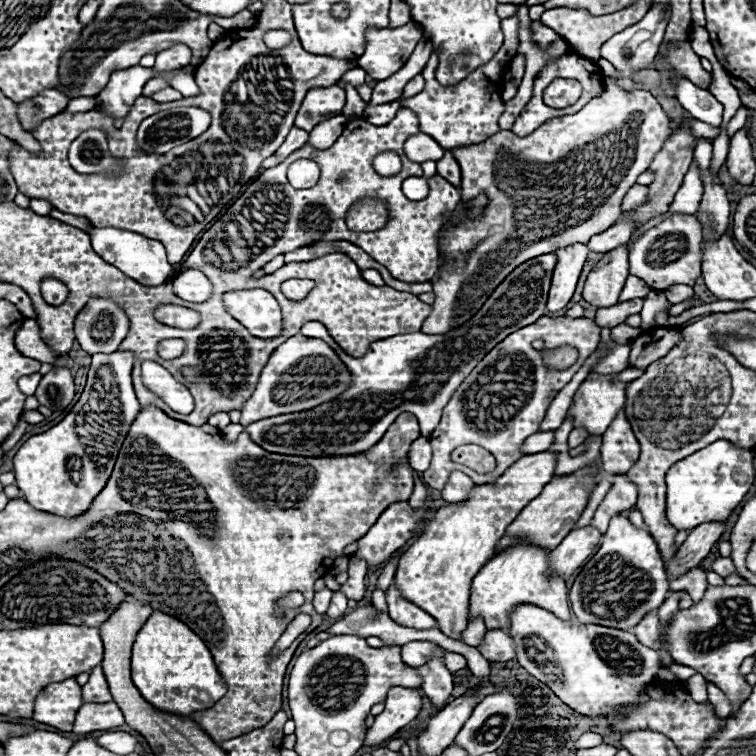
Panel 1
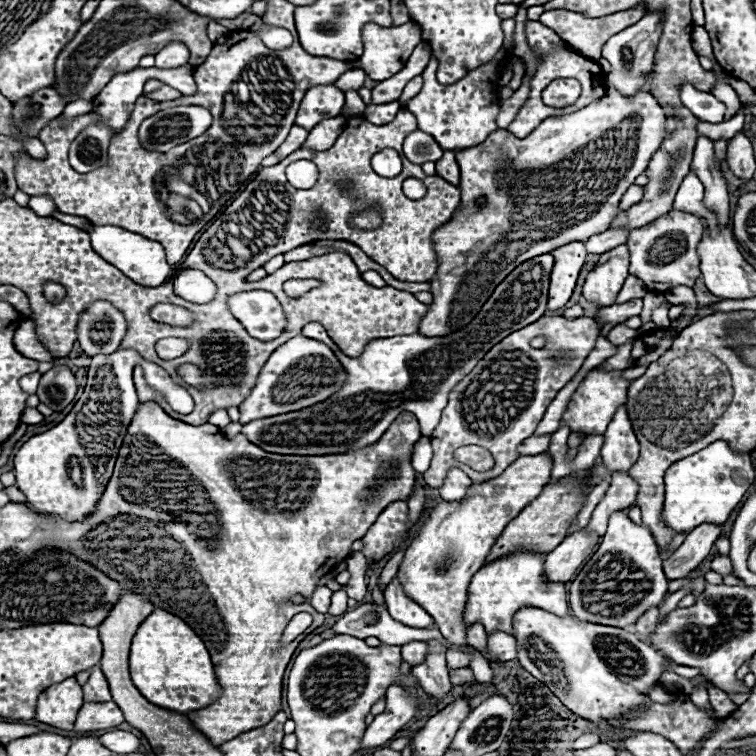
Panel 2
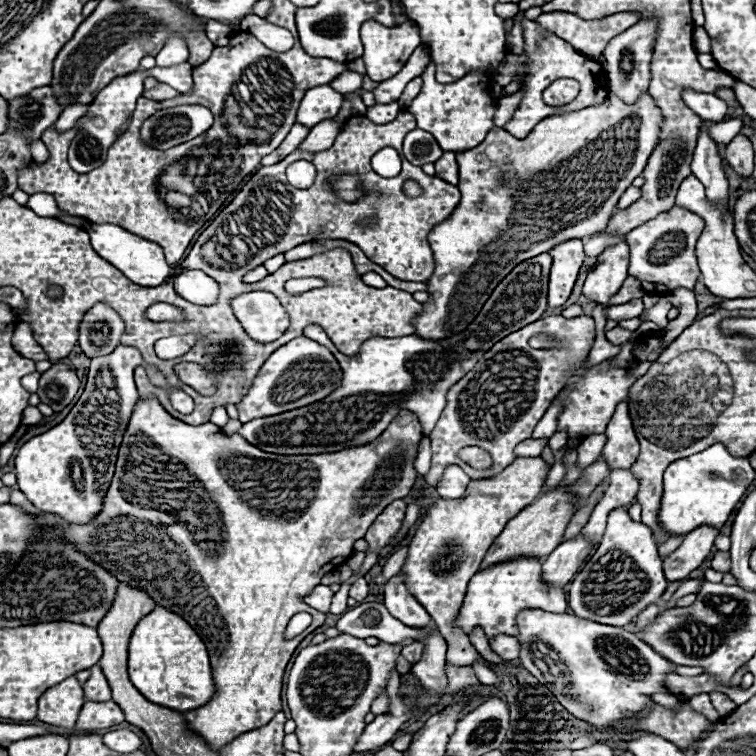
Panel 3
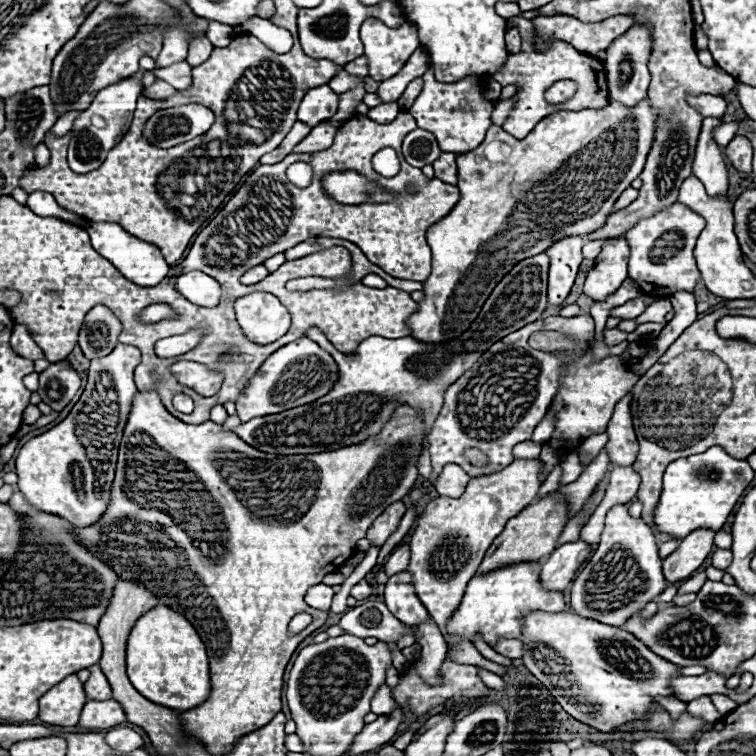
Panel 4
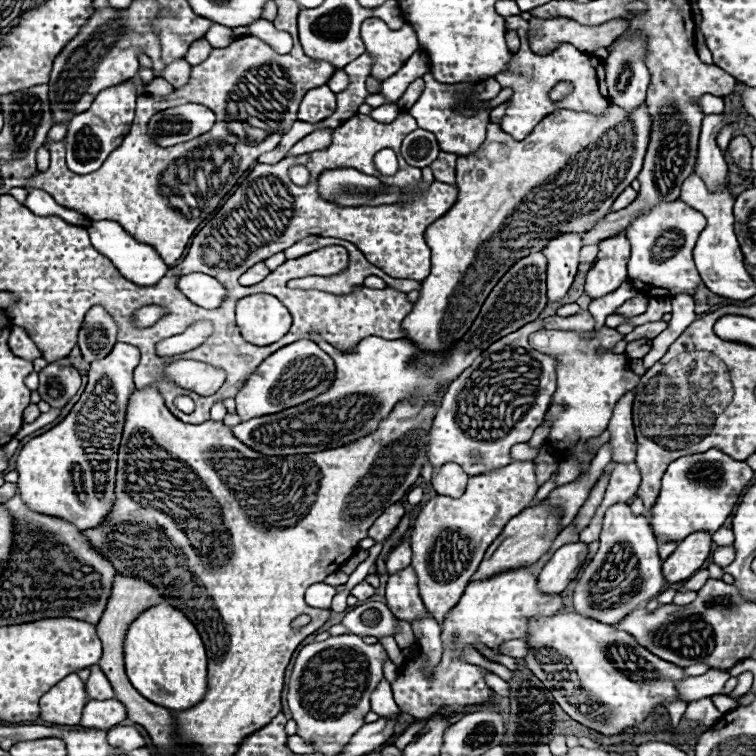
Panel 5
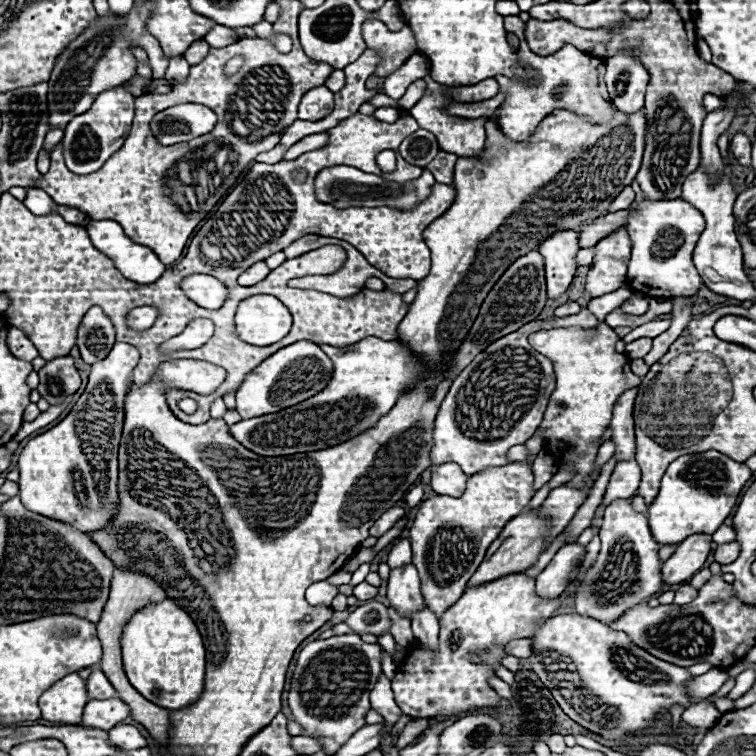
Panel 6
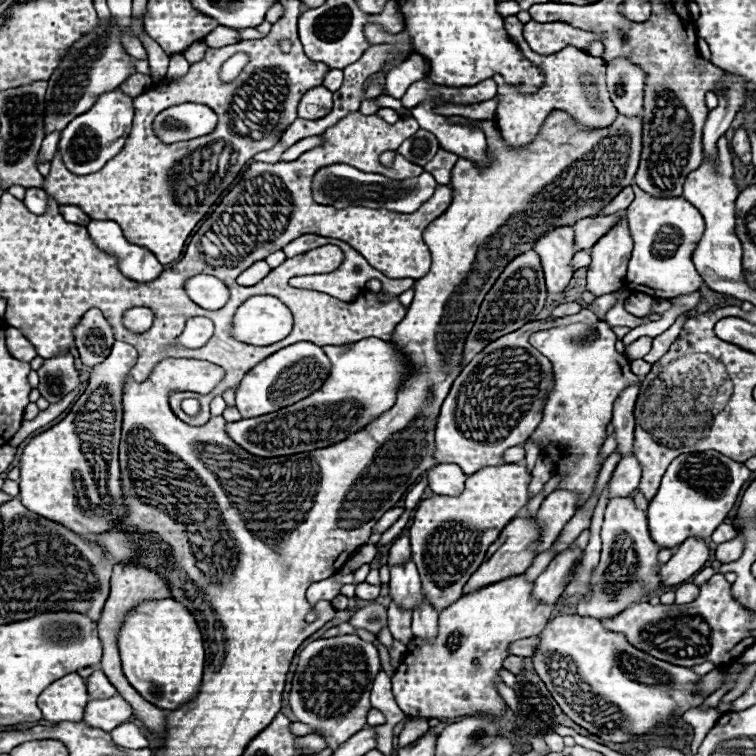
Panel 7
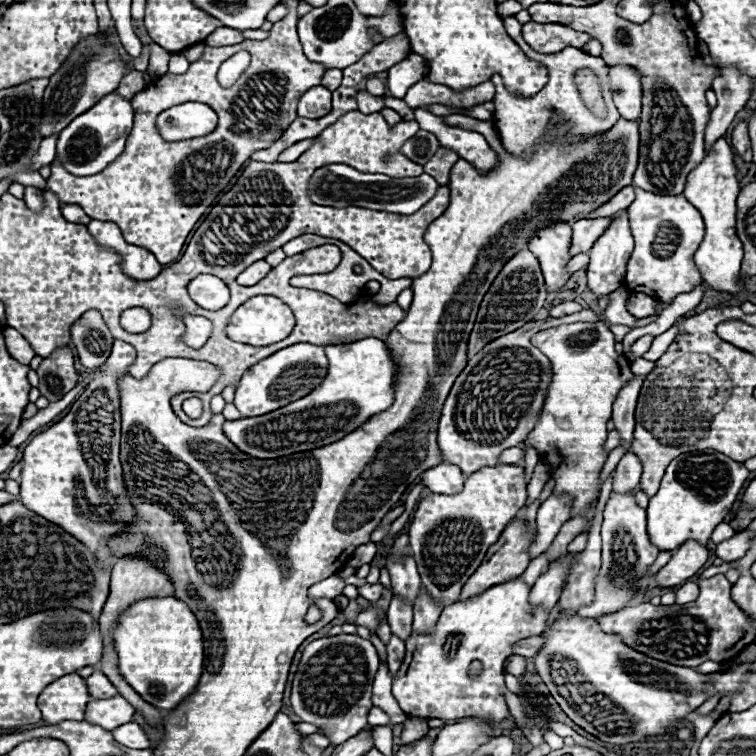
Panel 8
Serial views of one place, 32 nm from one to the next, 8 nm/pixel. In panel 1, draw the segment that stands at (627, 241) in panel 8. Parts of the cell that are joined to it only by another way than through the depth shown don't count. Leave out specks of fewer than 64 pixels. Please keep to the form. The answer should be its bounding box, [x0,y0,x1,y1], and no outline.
[584,246,628,308]

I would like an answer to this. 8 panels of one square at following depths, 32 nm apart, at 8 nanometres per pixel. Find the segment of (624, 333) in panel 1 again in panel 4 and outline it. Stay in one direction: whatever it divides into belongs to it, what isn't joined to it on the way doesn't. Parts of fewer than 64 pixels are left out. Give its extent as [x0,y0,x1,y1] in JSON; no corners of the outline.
[604,328,628,346]

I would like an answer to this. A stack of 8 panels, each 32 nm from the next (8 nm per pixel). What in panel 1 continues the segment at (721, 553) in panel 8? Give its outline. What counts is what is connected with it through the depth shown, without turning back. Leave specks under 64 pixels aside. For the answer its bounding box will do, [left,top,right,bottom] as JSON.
[712,558,736,578]

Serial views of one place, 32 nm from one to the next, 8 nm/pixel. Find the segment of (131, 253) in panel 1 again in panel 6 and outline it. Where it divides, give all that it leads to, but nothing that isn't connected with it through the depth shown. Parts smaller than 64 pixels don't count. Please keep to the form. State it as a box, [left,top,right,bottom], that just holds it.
[86,220,166,284]

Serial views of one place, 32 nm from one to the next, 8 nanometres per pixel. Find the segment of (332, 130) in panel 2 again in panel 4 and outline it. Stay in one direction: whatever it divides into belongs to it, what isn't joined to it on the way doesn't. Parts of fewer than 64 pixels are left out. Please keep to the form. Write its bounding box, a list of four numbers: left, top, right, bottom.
[294,122,338,152]

